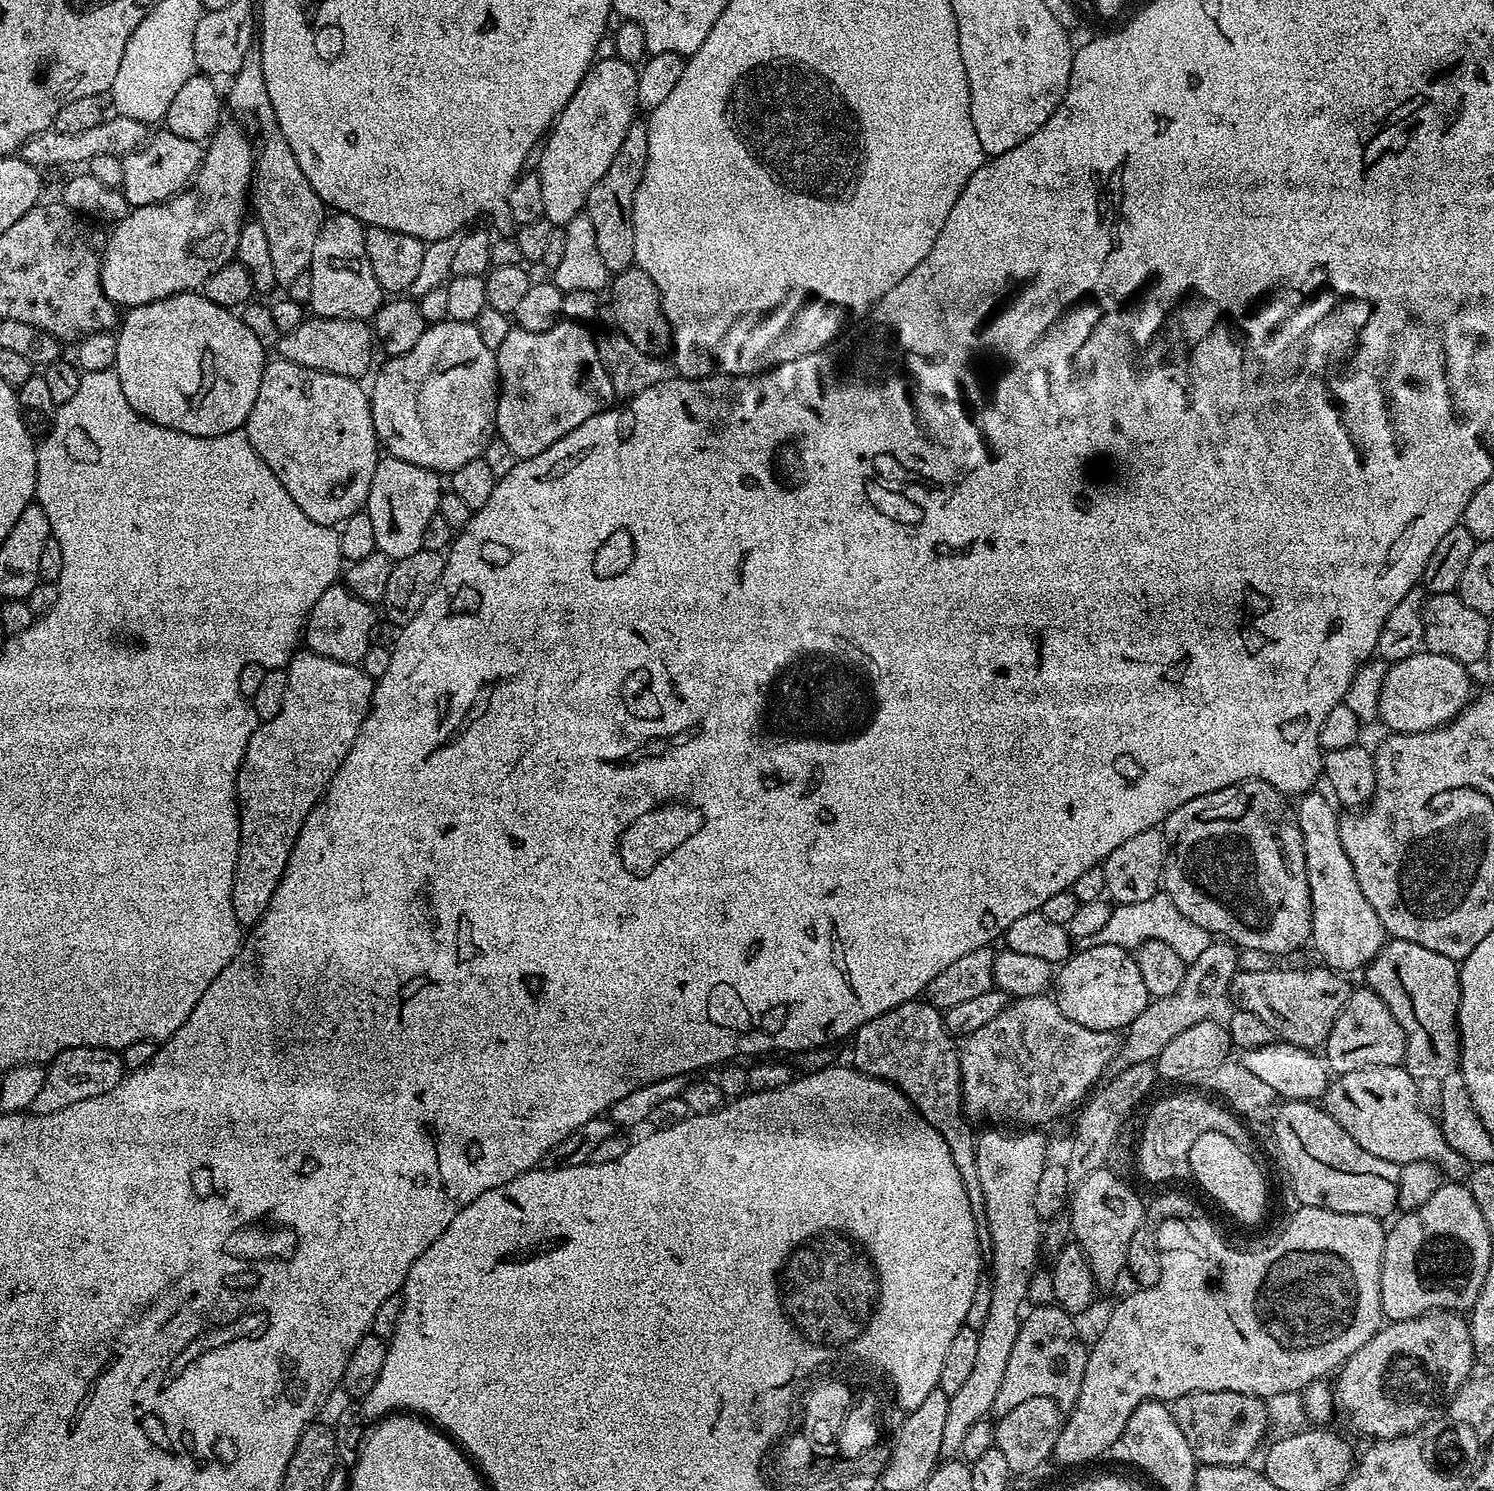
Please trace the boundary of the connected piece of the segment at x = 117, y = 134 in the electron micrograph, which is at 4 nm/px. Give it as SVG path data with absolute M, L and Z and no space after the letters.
M119 114L109 115L101 124L86 130L83 134L62 134L50 127L42 134L34 134L20 147L18 153L21 160L32 164L35 168L47 170L47 168L60 167L62 164L87 165L89 160L96 156L119 156L121 158L133 152L135 148L145 144L150 139L149 125L138 122L134 118L126 118Z

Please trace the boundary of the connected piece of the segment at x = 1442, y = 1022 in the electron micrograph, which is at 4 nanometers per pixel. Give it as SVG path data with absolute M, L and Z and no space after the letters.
M1389 939L1384 949L1363 969L1363 983L1386 1002L1404 1031L1404 1067L1414 1079L1445 1076L1460 1063L1460 970L1446 954L1434 954L1414 942Z

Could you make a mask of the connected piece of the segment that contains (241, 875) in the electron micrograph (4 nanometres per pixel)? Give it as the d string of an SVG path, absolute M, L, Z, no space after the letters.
M297 651L292 661L286 665L288 689L286 702L274 718L263 721L250 738L236 775L236 804L240 807L240 845L238 862L234 870L232 901L234 918L241 926L257 924L278 890L278 882L286 870L290 850L302 830L302 822L310 814L313 806L320 801L320 795L328 788L338 766L346 758L358 730L372 705L374 681L364 673L360 664L338 662L317 652Z

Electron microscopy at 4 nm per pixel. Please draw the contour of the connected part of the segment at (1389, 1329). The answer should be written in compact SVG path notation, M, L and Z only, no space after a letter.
M1427 1312L1413 1320L1385 1323L1362 1350L1340 1365L1334 1380L1334 1404L1348 1415L1354 1431L1372 1436L1368 1438L1373 1441L1393 1440L1417 1432L1433 1419L1437 1409L1451 1400L1462 1384L1468 1383L1473 1372L1474 1357L1467 1319L1458 1312Z

